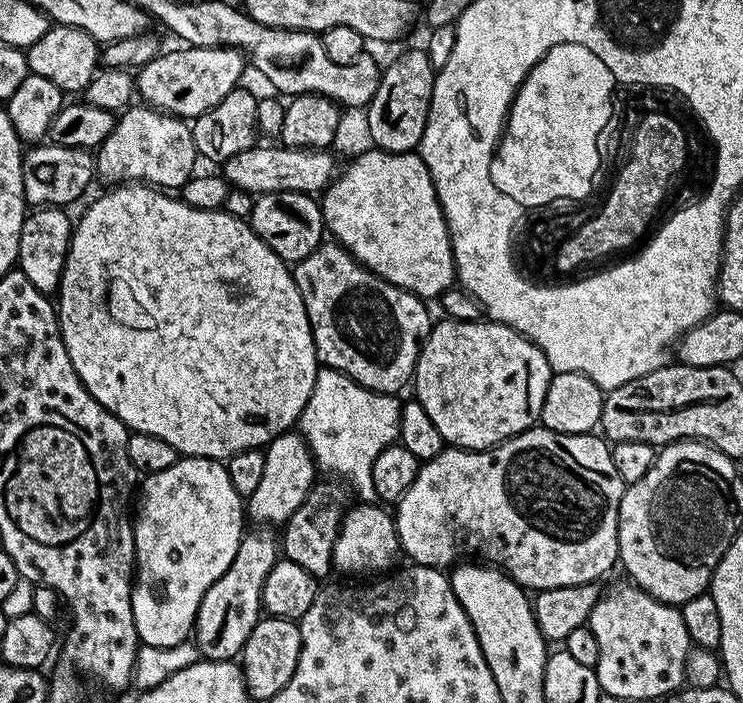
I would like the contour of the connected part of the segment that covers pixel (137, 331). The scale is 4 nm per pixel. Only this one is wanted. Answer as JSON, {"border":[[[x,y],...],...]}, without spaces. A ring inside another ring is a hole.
{"border":[[[143,182],[112,186],[109,187],[107,191],[108,193],[106,193],[105,196],[98,197],[97,200],[81,214],[80,220],[78,216],[78,219],[75,221],[72,230],[72,241],[66,254],[66,266],[62,270],[62,278],[60,279],[58,289],[58,297],[60,296],[60,300],[58,299],[58,315],[60,317],[62,342],[66,346],[66,354],[70,354],[70,362],[74,362],[74,370],[78,374],[78,378],[84,383],[86,390],[90,390],[90,394],[103,408],[110,410],[120,419],[121,424],[126,425],[132,432],[154,434],[154,438],[162,438],[162,442],[170,442],[170,446],[174,446],[181,457],[201,456],[207,460],[224,462],[227,461],[229,456],[232,456],[236,452],[250,450],[251,448],[263,449],[271,440],[289,431],[289,429],[299,421],[306,402],[310,402],[310,390],[314,390],[314,378],[316,377],[316,369],[318,367],[316,347],[314,346],[314,338],[312,337],[312,327],[306,314],[306,306],[302,302],[302,294],[298,290],[296,280],[292,276],[289,265],[285,264],[282,258],[278,258],[274,254],[274,250],[270,250],[266,246],[266,242],[262,242],[258,238],[258,234],[253,230],[248,220],[239,220],[223,210],[192,208],[181,198],[171,200],[171,198],[168,197],[171,195],[169,195],[167,191],[155,186],[149,186]]]}

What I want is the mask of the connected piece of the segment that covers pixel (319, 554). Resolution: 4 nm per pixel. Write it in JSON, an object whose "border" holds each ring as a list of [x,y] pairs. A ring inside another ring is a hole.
{"border":[[[323,482],[313,484],[312,489],[308,491],[306,502],[302,502],[298,510],[294,510],[294,514],[282,528],[283,559],[298,562],[298,566],[302,566],[302,570],[306,570],[314,578],[321,578],[320,576],[326,575],[328,571],[331,573],[334,568],[332,562],[334,542],[338,538],[340,524],[344,521],[344,513],[350,504],[349,489],[343,483],[340,484],[323,484]]]}

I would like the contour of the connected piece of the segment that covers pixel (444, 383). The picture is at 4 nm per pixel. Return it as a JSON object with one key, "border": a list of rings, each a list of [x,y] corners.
{"border":[[[444,318],[441,321],[441,324],[440,321],[433,323],[424,339],[414,373],[415,399],[420,401],[426,414],[430,414],[434,426],[438,426],[438,434],[457,448],[487,450],[533,427],[540,419],[542,402],[554,375],[539,346],[496,320],[458,322]]]}

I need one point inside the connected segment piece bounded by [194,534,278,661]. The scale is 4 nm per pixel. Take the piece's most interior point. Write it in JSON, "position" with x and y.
{"position":[229,611]}

